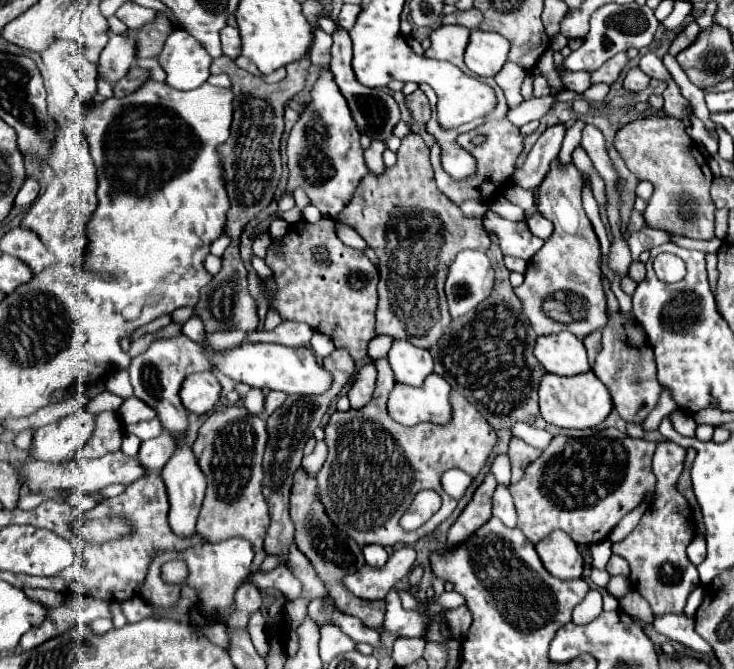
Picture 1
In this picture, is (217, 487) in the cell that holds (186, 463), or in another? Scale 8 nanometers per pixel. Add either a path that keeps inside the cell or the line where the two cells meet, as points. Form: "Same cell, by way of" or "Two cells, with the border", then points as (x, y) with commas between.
Two cells, with the border (191, 448), (207, 483), (203, 503), (197, 518), (197, 534)

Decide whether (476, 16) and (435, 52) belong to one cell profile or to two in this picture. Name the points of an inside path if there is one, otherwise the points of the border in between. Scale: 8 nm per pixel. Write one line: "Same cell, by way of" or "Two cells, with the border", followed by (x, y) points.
Two cells, with the border (440, 24), (461, 25), (463, 28), (468, 28), (471, 30)

